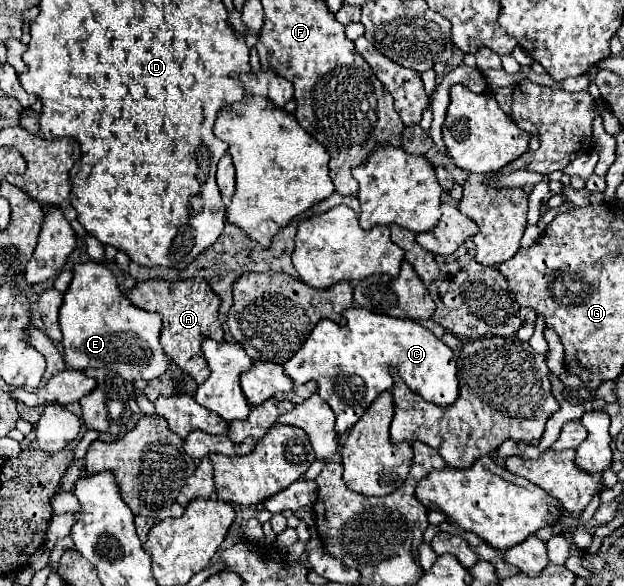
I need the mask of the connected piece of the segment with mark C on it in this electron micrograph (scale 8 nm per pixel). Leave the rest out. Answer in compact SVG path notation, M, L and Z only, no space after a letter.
M359 306L345 310L345 318L347 326L337 326L331 320L319 322L299 352L283 364L287 376L295 384L317 380L319 396L335 412L335 430L339 434L347 432L369 408L369 404L381 392L391 388L393 378L389 368L401 370L405 384L423 400L439 406L455 404L459 396L455 354L427 328L413 320L381 316Z

